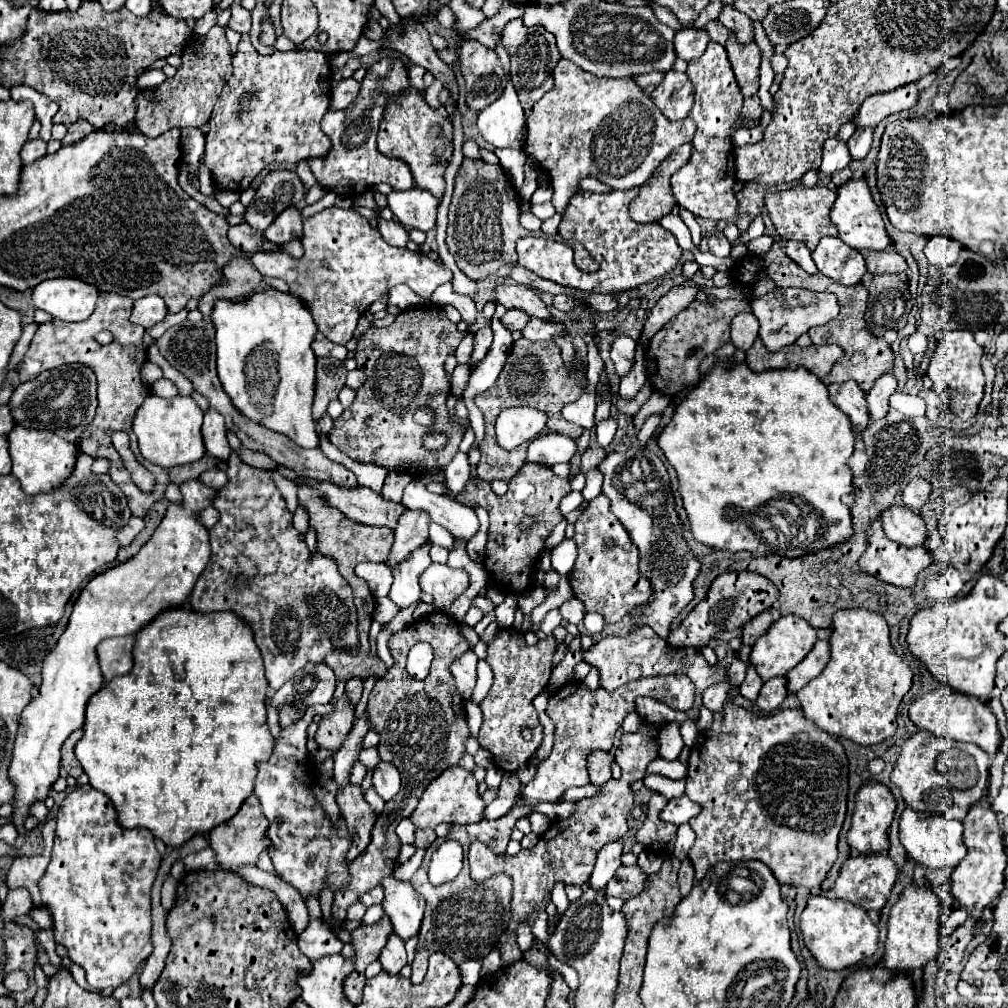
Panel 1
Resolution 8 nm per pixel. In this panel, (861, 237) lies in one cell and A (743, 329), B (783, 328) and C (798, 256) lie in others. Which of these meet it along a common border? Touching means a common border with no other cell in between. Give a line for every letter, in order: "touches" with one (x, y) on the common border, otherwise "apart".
A: apart
B: apart
C: apart

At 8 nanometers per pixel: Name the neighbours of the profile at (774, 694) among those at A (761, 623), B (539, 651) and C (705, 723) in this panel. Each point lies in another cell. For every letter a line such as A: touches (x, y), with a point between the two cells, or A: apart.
A: apart
B: apart
C: apart

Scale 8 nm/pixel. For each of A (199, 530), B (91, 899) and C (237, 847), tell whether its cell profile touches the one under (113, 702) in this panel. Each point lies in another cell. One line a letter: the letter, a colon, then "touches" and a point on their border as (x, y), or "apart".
A: touches (157, 615)
B: touches (116, 812)
C: touches (233, 815)

